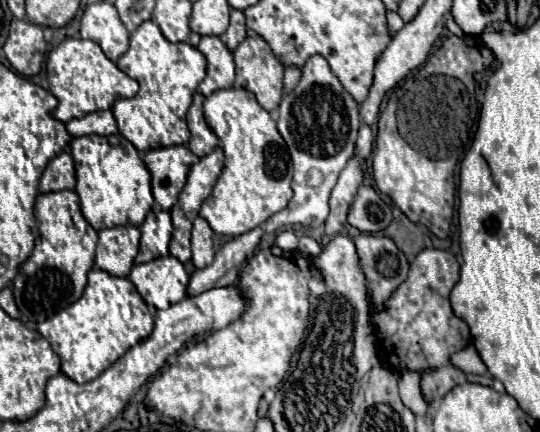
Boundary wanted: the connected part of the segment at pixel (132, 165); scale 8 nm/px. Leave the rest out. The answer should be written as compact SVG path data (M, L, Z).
M77 136L69 144L71 156L77 170L77 188L75 192L81 198L81 210L87 222L95 230L135 224L139 226L153 204L151 194L151 174L143 164L137 148L123 136Z

